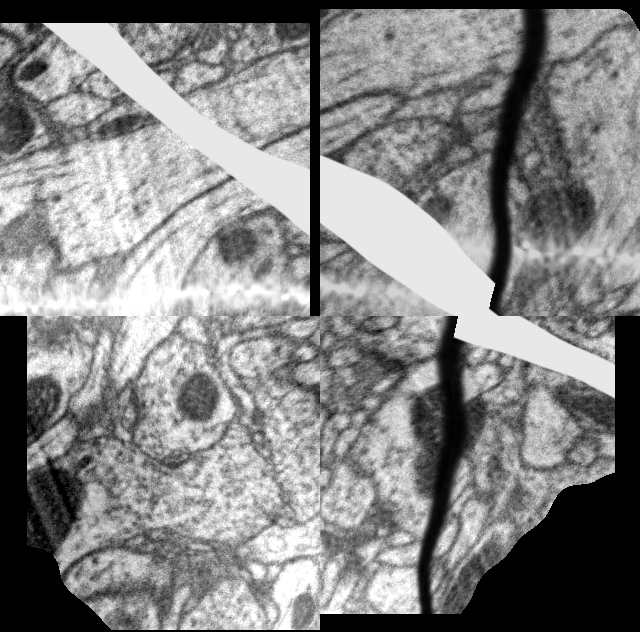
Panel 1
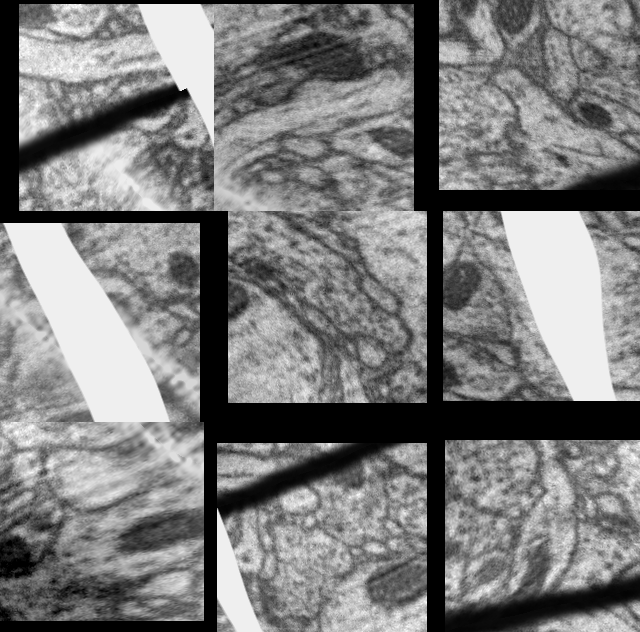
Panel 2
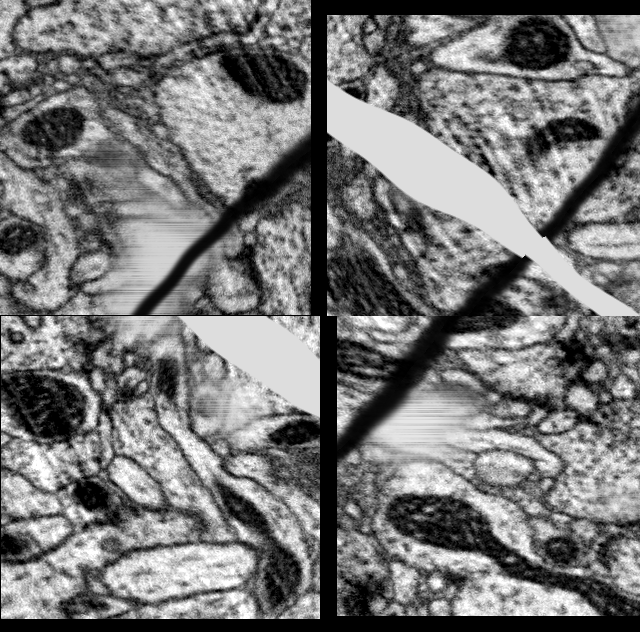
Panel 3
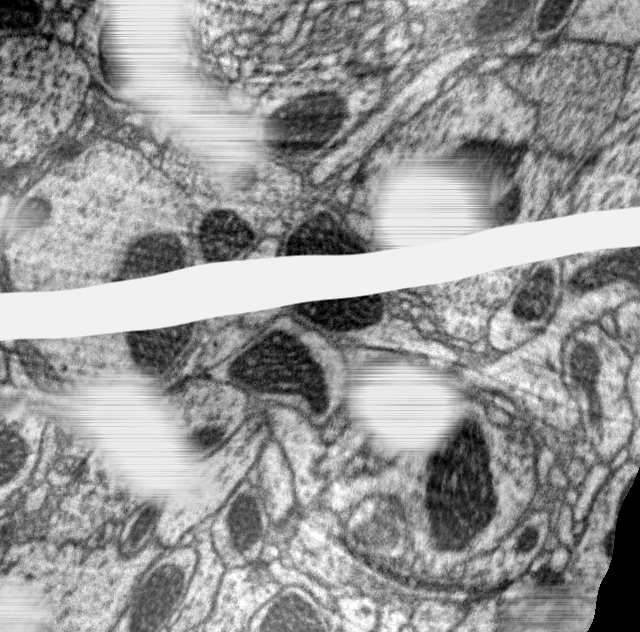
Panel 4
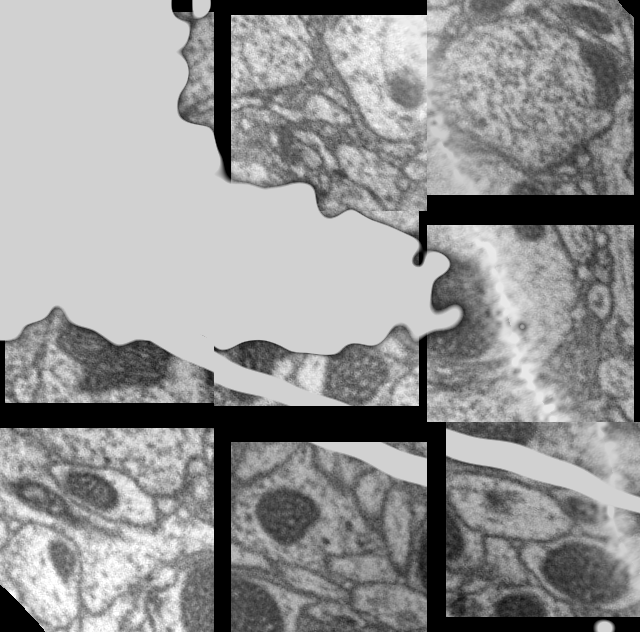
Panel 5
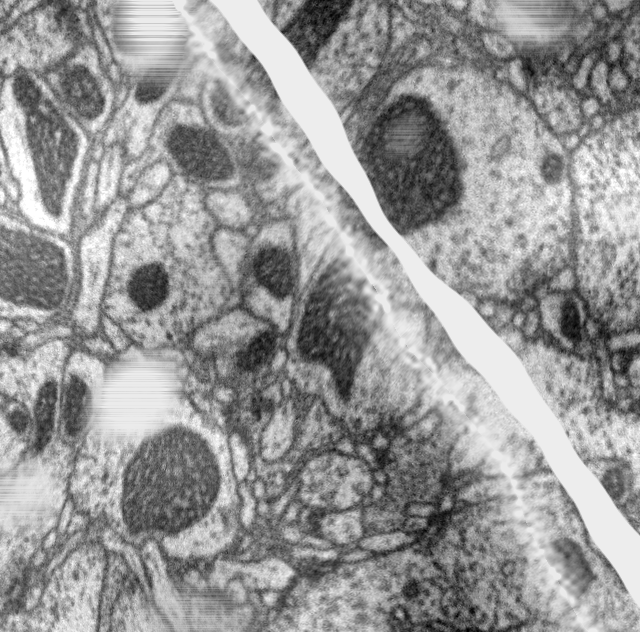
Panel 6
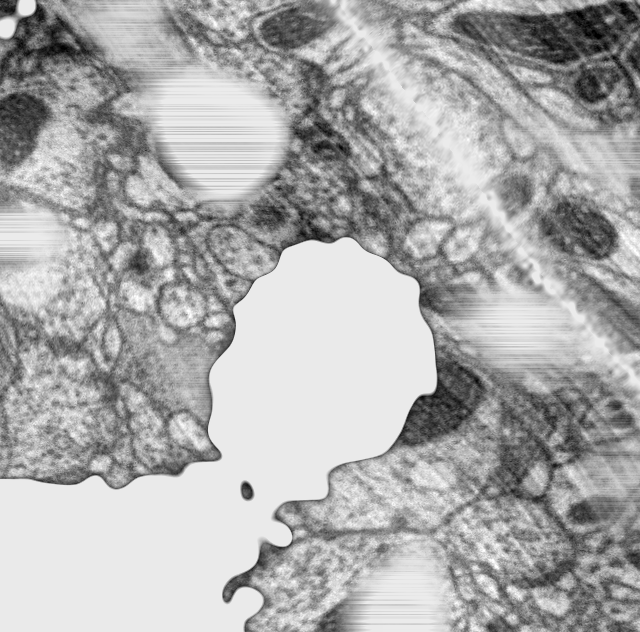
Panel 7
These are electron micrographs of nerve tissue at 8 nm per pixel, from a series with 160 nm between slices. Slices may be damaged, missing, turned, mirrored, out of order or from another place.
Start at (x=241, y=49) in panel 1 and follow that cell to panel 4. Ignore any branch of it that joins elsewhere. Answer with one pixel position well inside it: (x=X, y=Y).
(x=320, y=551)

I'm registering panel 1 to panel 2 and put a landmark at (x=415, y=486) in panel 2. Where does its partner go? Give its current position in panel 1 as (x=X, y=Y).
(x=381, y=142)

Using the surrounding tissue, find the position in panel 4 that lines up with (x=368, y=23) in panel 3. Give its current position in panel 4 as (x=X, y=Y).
(x=515, y=420)

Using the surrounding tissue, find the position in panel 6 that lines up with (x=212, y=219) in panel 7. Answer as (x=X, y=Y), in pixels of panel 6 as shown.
(x=250, y=474)

